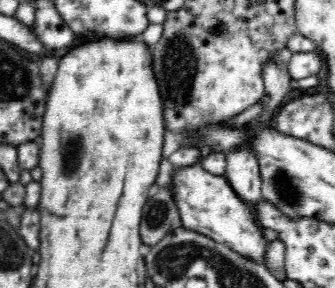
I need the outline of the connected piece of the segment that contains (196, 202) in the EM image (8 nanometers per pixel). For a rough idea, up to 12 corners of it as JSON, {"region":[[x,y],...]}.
{"region":[[201,164],[168,182],[182,226],[264,264],[256,210]]}

